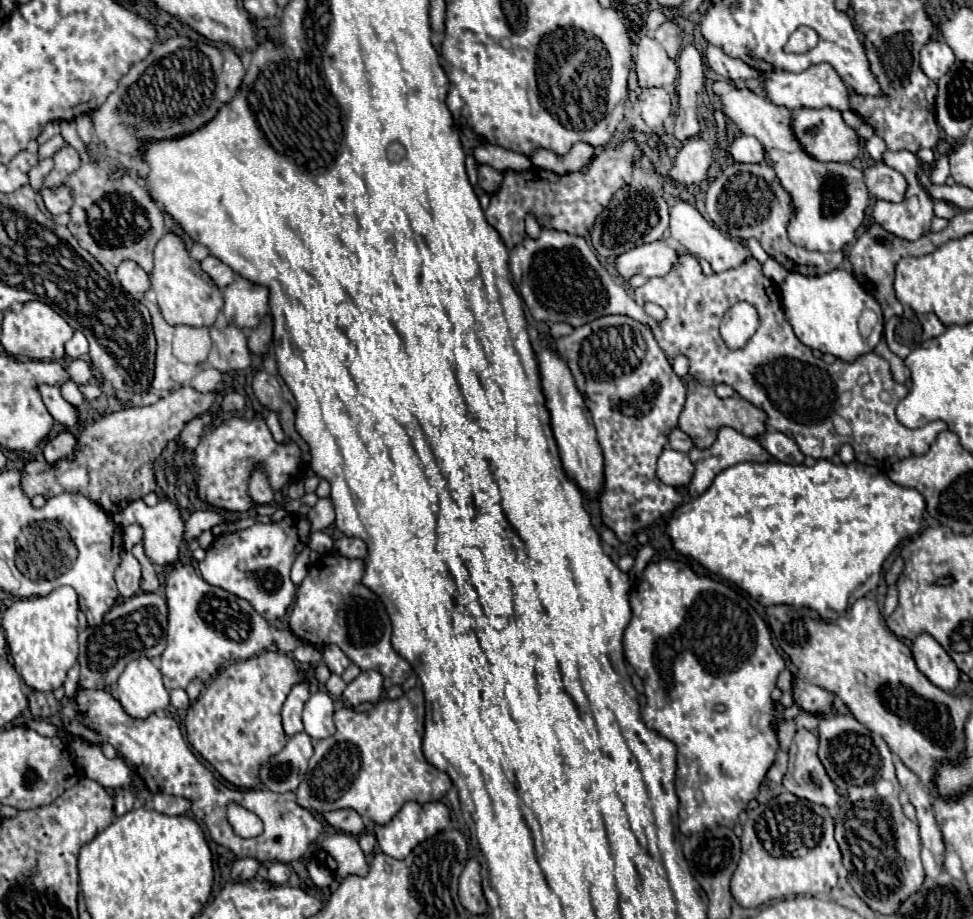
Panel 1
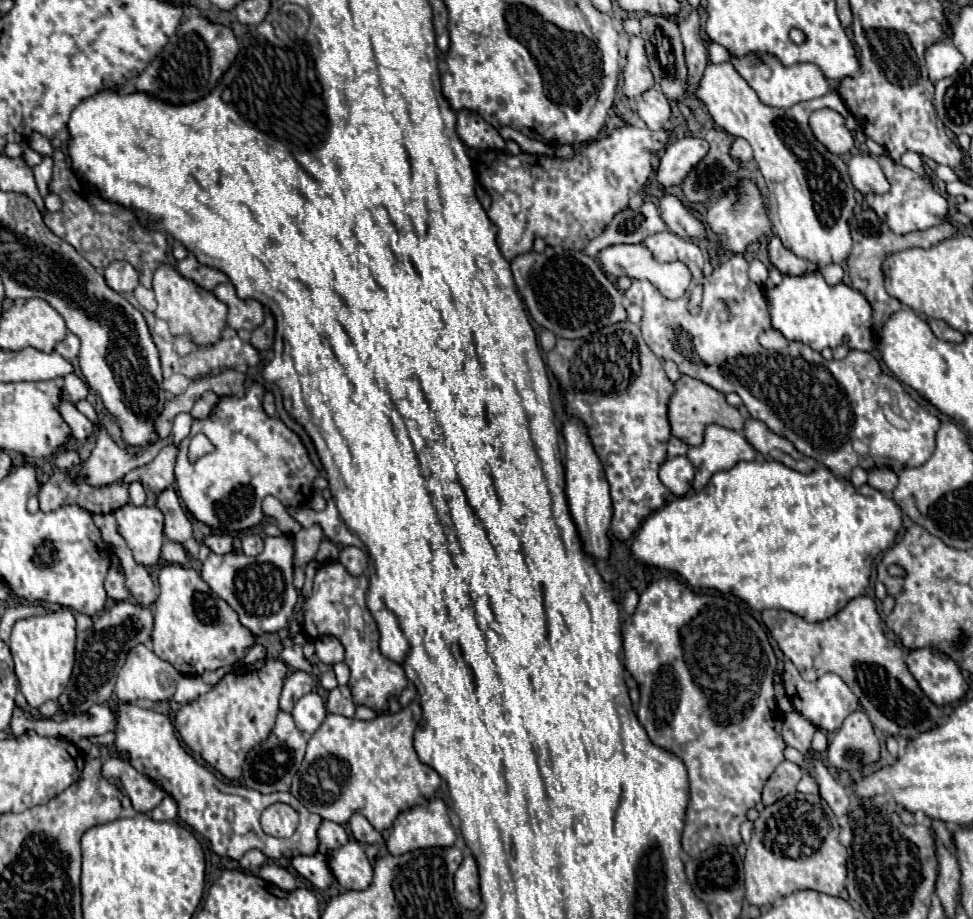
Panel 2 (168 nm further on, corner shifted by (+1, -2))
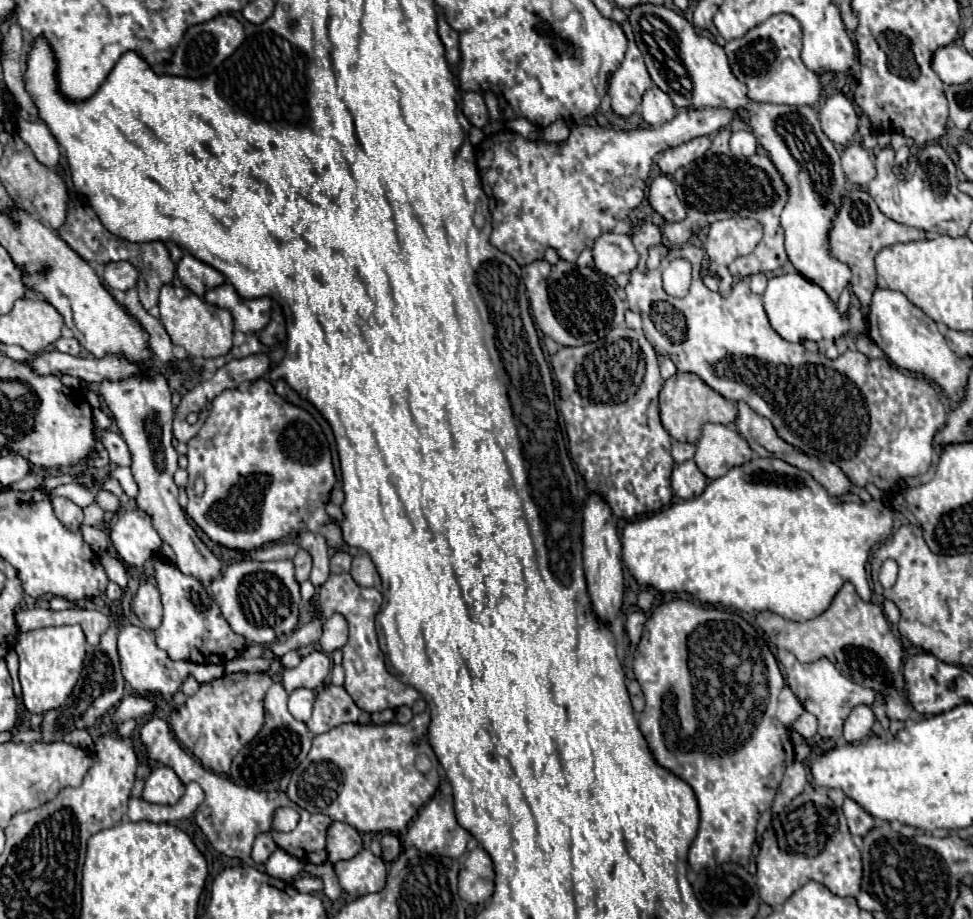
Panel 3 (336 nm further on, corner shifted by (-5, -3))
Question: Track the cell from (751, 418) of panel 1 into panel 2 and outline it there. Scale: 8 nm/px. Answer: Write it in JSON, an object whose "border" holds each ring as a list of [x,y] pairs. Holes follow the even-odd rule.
{"border":[[[684,375],[674,383],[674,393],[668,401],[668,421],[672,427],[672,435],[682,439],[686,445],[700,445],[704,439],[704,429],[710,423],[718,423],[734,431],[742,431],[744,427],[744,415],[740,413],[740,409],[728,405],[726,397],[720,391]]]}

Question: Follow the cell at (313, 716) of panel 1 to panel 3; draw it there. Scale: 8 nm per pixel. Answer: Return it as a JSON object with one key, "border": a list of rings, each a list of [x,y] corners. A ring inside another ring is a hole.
{"border":[[[298,688],[288,698],[288,710],[294,718],[308,722],[314,708],[314,692],[308,688]]]}

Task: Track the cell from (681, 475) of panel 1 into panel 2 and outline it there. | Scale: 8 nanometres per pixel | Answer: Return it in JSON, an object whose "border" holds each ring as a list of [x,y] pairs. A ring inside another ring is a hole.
{"border":[[[668,457],[660,467],[660,481],[678,497],[692,489],[692,479],[694,465],[688,461],[688,457]]]}

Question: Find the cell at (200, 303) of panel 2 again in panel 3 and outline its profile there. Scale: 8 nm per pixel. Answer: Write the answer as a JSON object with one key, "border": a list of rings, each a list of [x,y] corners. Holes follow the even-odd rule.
{"border":[[[176,284],[162,286],[158,306],[160,306],[160,320],[168,336],[172,338],[172,342],[176,346],[184,346],[188,356],[196,358],[196,362],[202,358],[216,358],[216,356],[224,356],[230,352],[234,320],[226,308],[208,304],[204,298]]]}

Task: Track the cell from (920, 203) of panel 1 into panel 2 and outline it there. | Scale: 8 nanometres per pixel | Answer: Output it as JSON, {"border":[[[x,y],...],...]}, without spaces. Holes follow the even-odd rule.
{"border":[[[880,155],[878,163],[890,183],[890,191],[888,193],[868,193],[864,199],[866,203],[876,211],[876,215],[898,235],[910,233],[910,231],[920,231],[920,229],[928,229],[932,225],[940,225],[944,219],[948,219],[948,201],[946,197],[942,197],[936,187],[932,185],[930,177],[922,177],[914,171],[910,171],[904,165],[896,165],[892,159]]]}

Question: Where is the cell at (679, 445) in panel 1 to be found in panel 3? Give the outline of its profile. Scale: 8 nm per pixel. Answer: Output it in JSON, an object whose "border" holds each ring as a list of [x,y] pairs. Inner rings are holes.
{"border":[[[674,442],[672,444],[672,458],[680,464],[680,462],[686,462],[694,456],[696,452],[696,446],[694,444],[686,444],[686,442]]]}

